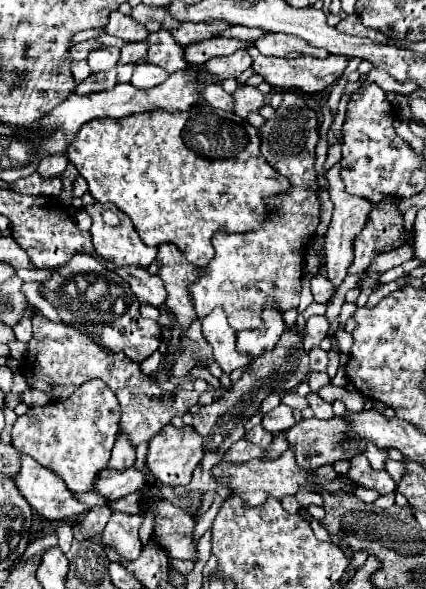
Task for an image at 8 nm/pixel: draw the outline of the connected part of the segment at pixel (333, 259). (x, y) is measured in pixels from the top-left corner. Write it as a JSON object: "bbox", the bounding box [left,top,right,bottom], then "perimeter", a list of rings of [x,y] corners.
{"bbox":[325,163,371,289],"perimeter":[[[339,163],[327,171],[327,179],[329,179],[329,195],[335,205],[335,211],[333,211],[333,221],[331,221],[327,237],[325,237],[325,271],[327,271],[327,279],[333,283],[333,289],[337,289],[341,285],[341,281],[347,277],[347,269],[353,259],[351,243],[353,243],[355,235],[363,229],[363,223],[371,211],[371,203],[363,197],[347,195],[343,191],[343,181],[339,179]]]}

